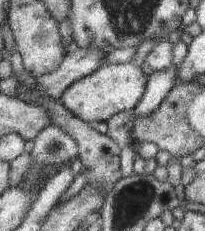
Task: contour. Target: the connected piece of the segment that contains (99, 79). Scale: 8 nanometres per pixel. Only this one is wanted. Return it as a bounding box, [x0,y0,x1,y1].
[62,61,150,125]

